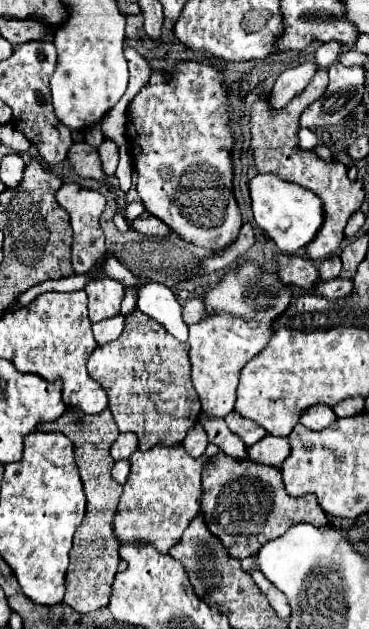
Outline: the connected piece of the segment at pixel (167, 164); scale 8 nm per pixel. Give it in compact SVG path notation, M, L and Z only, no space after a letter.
M195 60L177 62L173 70L165 70L165 68L153 70L151 78L149 78L149 84L133 98L133 102L127 108L127 144L129 144L129 152L131 152L131 160L133 160L133 170L137 172L137 192L139 192L141 202L145 204L145 208L153 216L161 218L177 236L181 236L183 240L193 242L197 246L209 248L209 250L221 250L221 248L227 248L229 244L233 244L237 234L239 234L239 230L241 230L241 224L243 224L237 200L233 196L233 158L231 158L231 154L233 154L235 134L233 134L233 130L229 126L231 114L233 114L233 110L227 106L225 76L217 68L201 64L201 62L195 62Z

